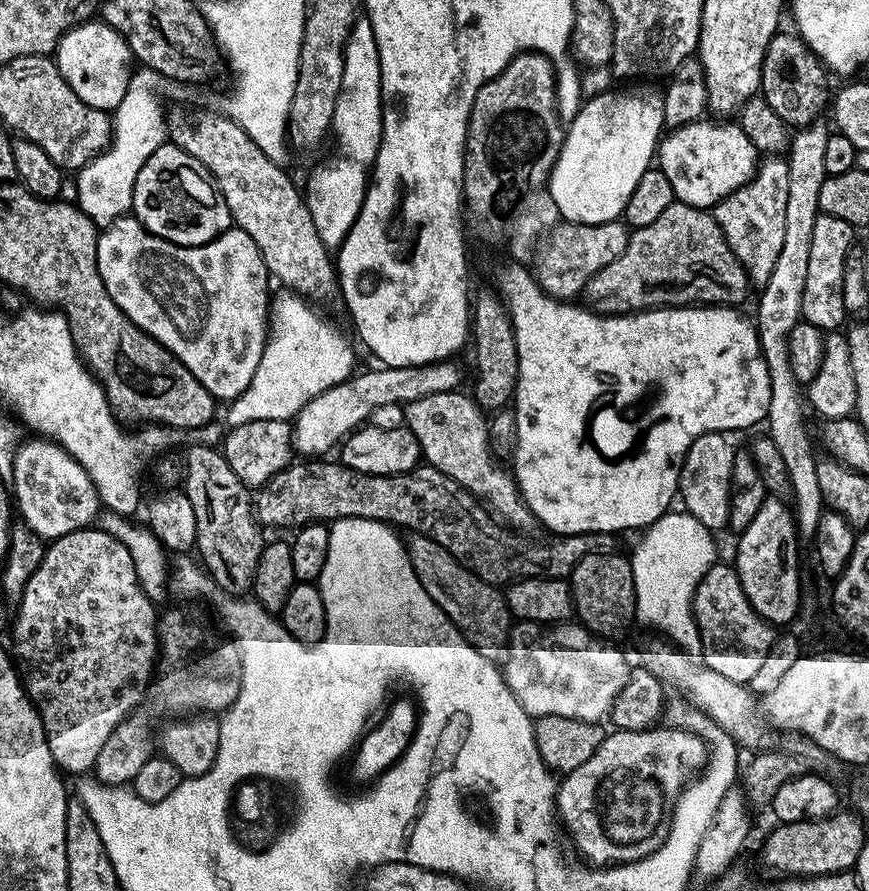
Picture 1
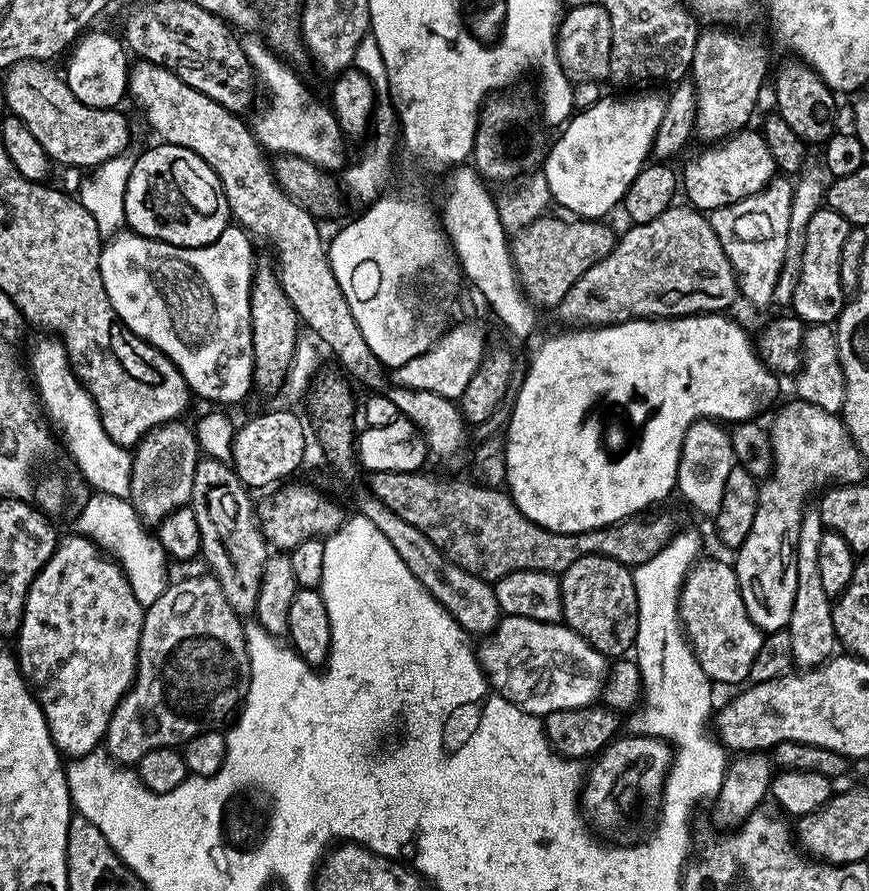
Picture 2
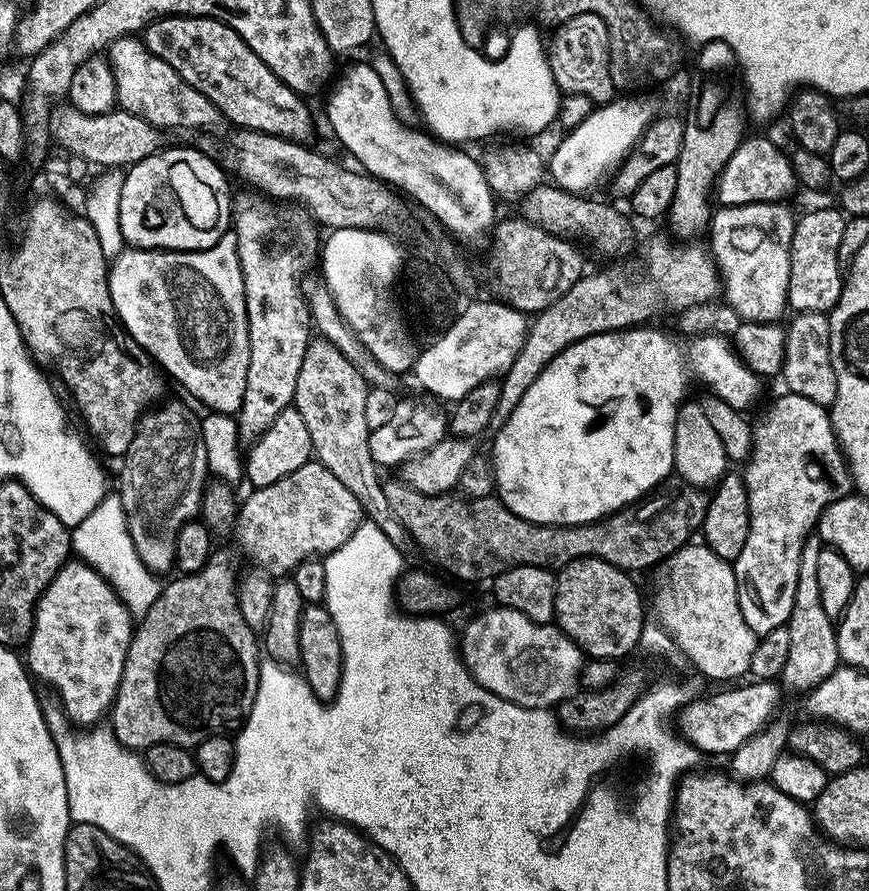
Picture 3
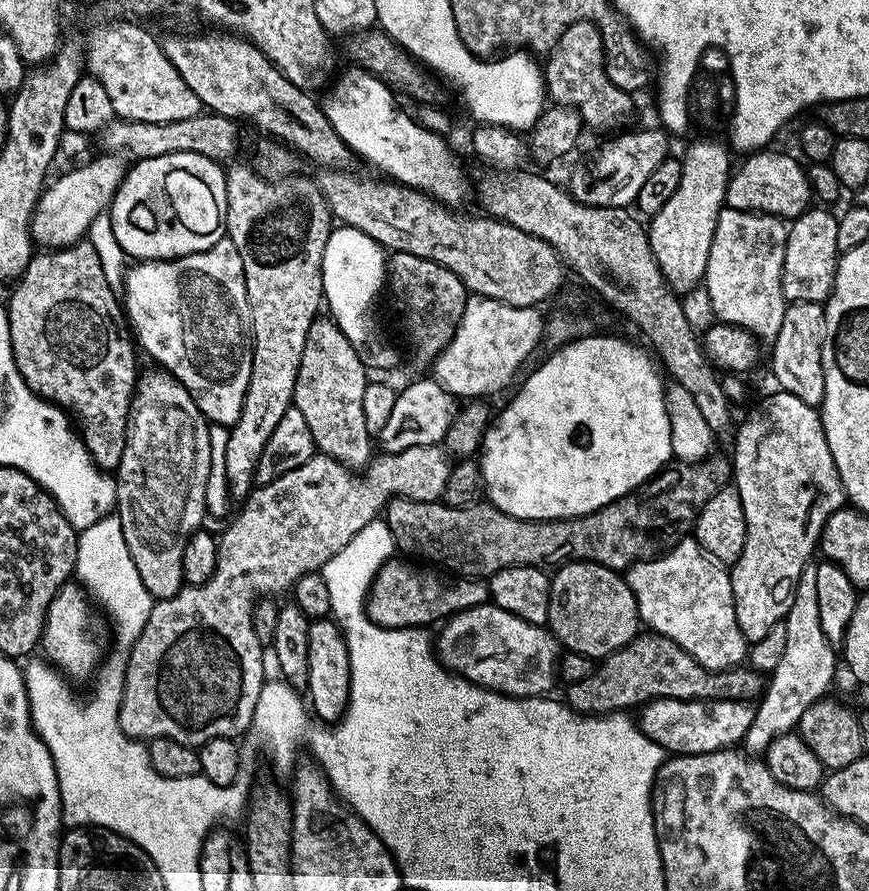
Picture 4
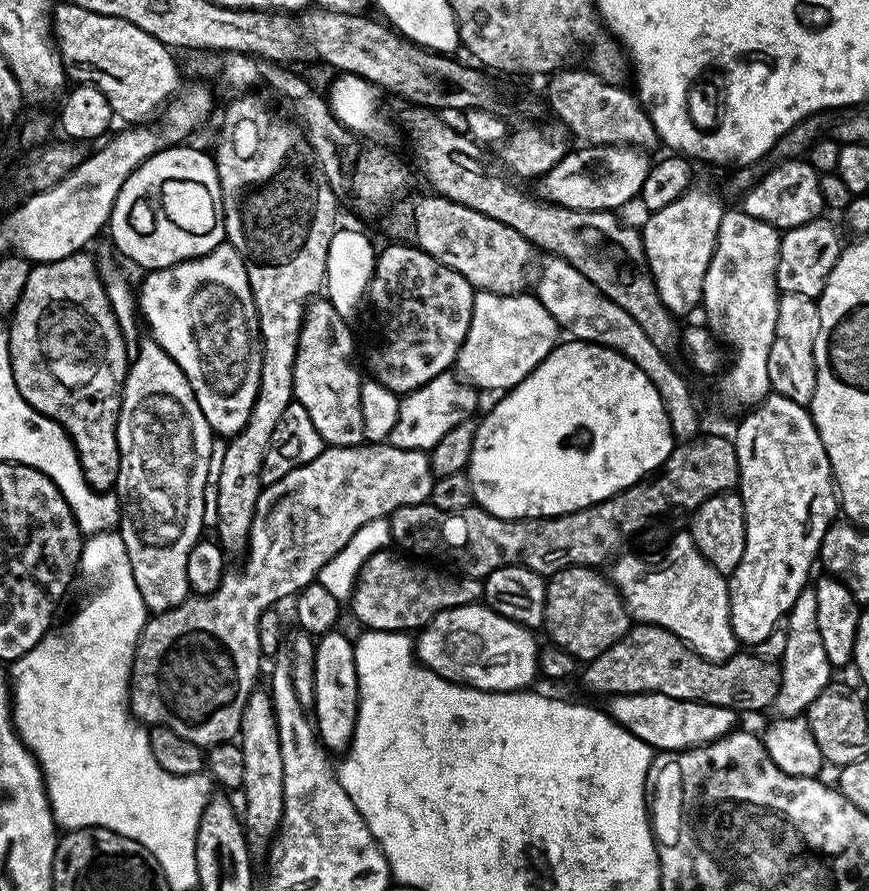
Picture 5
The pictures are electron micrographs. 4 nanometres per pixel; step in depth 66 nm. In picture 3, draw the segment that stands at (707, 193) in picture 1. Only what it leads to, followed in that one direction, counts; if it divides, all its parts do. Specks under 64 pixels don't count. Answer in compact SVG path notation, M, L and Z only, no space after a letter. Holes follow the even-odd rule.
M749 135L730 154L730 160L720 171L716 180L714 196L721 205L742 206L743 204L757 204L758 202L784 202L789 198L798 183L795 178L792 164L789 160L789 153L783 152L772 140L764 136Z

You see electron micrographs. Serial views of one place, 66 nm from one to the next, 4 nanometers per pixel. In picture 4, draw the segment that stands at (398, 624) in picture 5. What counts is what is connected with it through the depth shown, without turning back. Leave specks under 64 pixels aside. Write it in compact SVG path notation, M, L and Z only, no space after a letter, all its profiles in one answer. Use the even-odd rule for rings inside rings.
M393 558L387 560L378 570L368 590L366 605L369 621L375 627L376 624L380 628L420 628L423 624L436 623L439 625L462 610L489 603L488 585L483 579L453 578L443 571L416 564Z

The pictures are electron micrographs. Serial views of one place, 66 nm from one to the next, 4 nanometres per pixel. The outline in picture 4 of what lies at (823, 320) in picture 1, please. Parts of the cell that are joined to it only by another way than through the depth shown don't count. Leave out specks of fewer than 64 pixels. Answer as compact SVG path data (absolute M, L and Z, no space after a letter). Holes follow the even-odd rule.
M824 206L809 207L807 212L788 224L786 258L782 262L782 290L785 301L824 304L832 295L838 250L837 213Z

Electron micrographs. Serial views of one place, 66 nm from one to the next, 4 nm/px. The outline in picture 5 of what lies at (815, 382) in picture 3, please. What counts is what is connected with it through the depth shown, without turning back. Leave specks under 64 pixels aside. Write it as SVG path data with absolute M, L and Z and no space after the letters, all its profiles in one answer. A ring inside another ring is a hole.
M783 294L778 302L778 330L774 330L774 346L770 346L770 389L790 402L811 405L814 398L816 367L814 342L818 339L819 303L806 294Z

